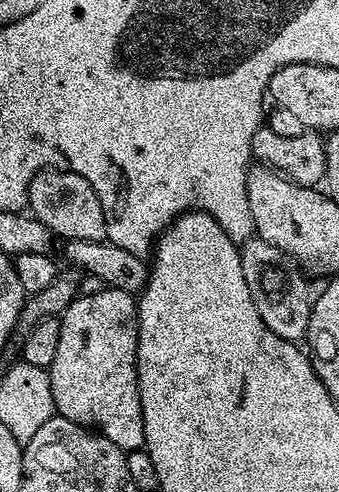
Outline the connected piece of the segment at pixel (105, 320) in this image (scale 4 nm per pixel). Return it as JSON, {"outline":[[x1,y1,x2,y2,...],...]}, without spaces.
{"outline":[[109,287,99,294,78,295,63,311,59,325,61,339,49,369,56,413,109,438,123,452,140,451,145,426,135,369,139,341,136,297]]}

